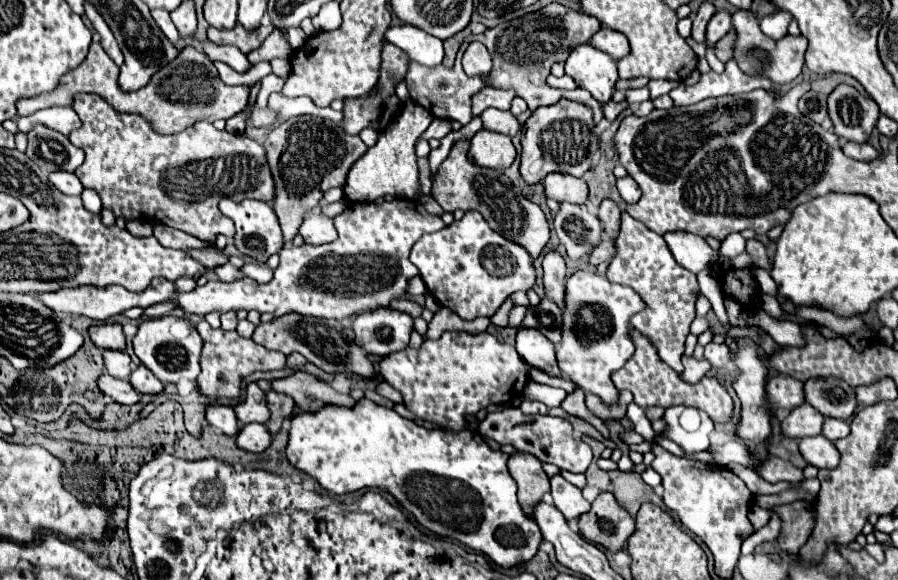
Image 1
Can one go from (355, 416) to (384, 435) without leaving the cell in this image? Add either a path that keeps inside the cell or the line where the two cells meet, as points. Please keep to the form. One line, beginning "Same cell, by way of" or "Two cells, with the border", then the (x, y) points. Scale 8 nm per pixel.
Same cell, by way of (362, 430)

